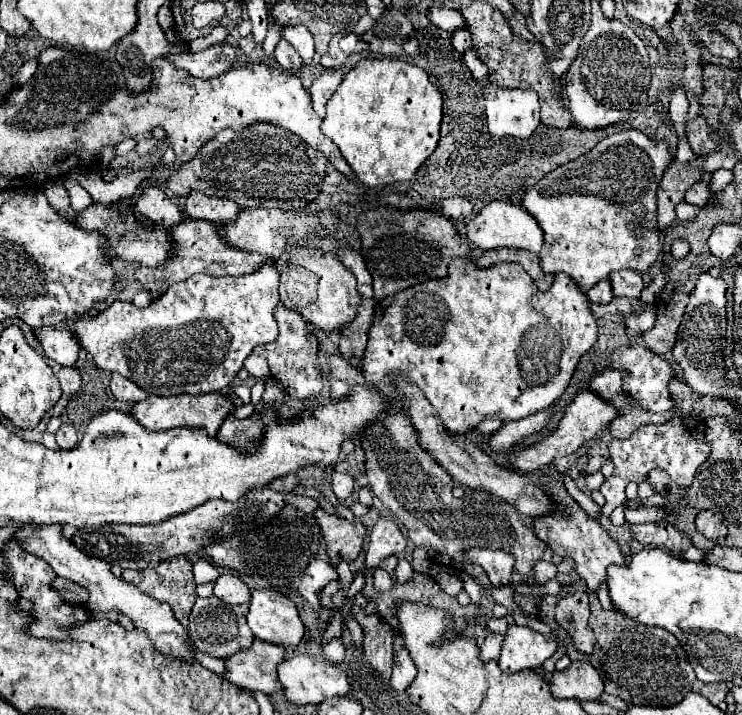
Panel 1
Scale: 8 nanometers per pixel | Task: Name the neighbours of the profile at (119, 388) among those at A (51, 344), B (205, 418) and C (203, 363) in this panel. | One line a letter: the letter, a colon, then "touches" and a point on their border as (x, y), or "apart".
A: apart
B: touches (140, 401)
C: touches (132, 380)

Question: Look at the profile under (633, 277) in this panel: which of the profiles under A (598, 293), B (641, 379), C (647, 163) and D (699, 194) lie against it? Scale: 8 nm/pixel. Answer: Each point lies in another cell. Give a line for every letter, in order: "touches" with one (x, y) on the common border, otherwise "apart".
A: touches (611, 287)
B: apart
C: touches (622, 269)
D: apart

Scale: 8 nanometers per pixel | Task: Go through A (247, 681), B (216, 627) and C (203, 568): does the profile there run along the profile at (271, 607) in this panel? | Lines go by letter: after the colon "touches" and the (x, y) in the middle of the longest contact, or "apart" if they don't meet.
A: touches (271, 643)
B: touches (246, 622)
C: apart

